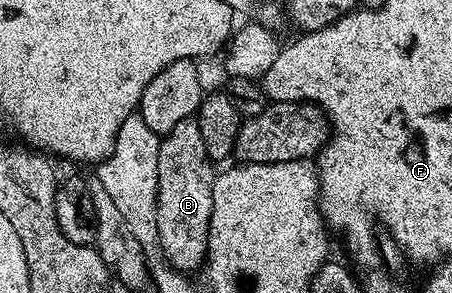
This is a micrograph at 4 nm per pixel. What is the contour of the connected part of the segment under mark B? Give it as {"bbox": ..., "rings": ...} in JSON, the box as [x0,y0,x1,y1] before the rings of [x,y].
{"bbox":[157,116,215,269],"rings":[[[193,116],[183,118],[175,130],[161,136],[157,163],[157,242],[160,255],[175,269],[200,269],[208,257],[215,189],[213,168],[214,161],[209,159],[207,146],[203,146],[203,134],[199,134],[199,126]]]}

